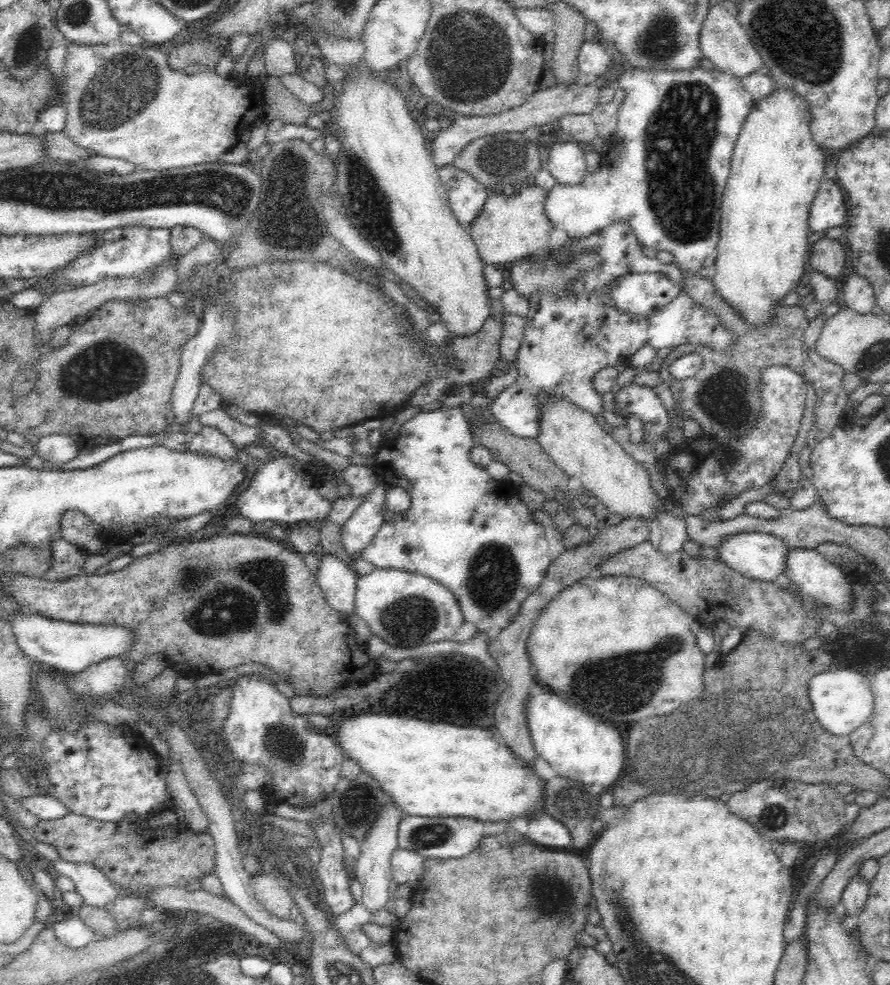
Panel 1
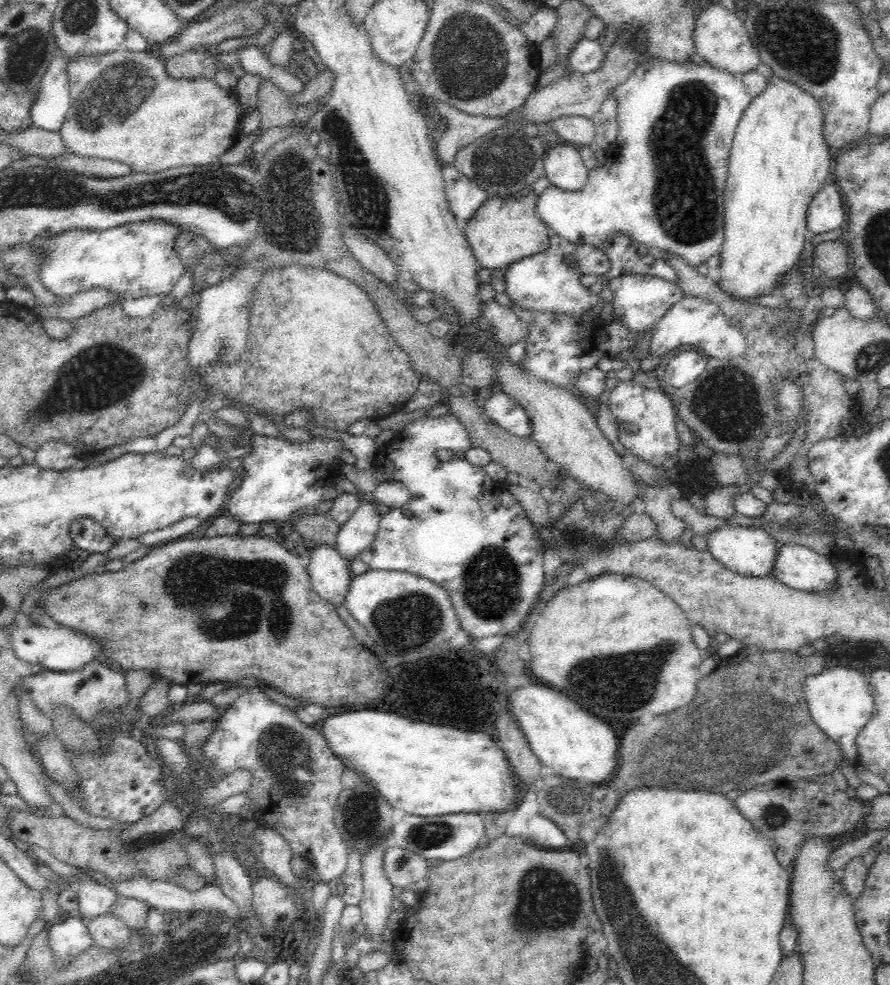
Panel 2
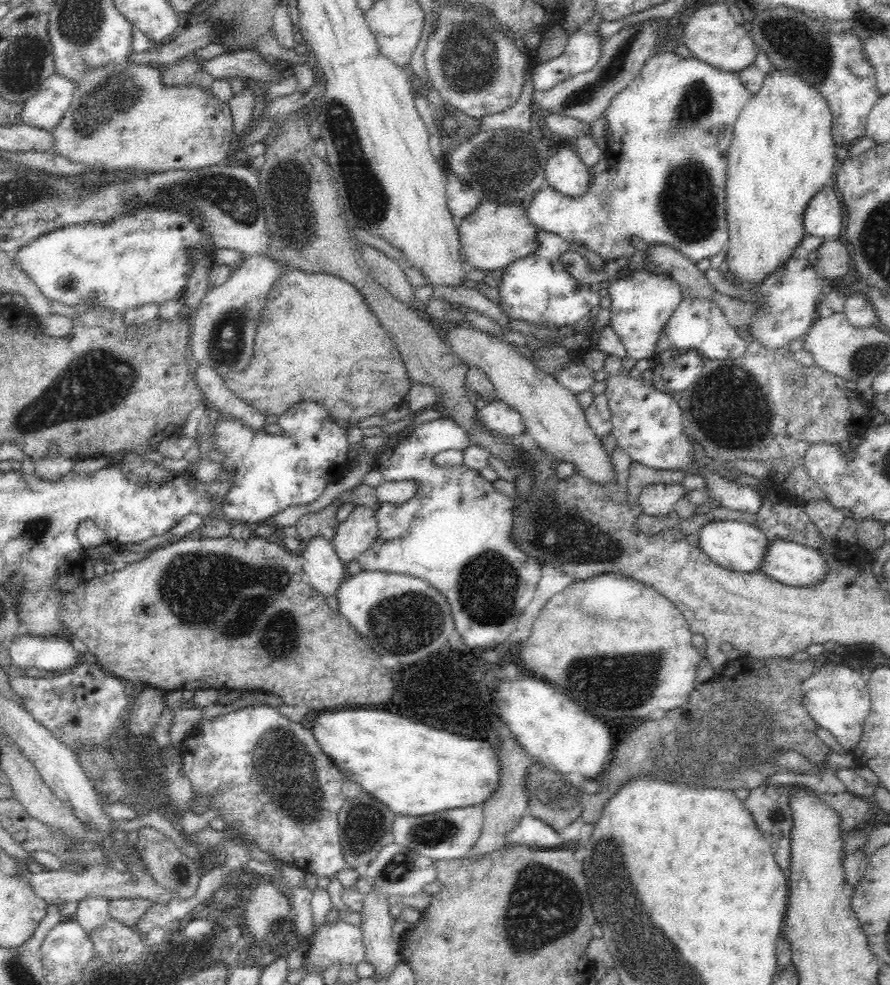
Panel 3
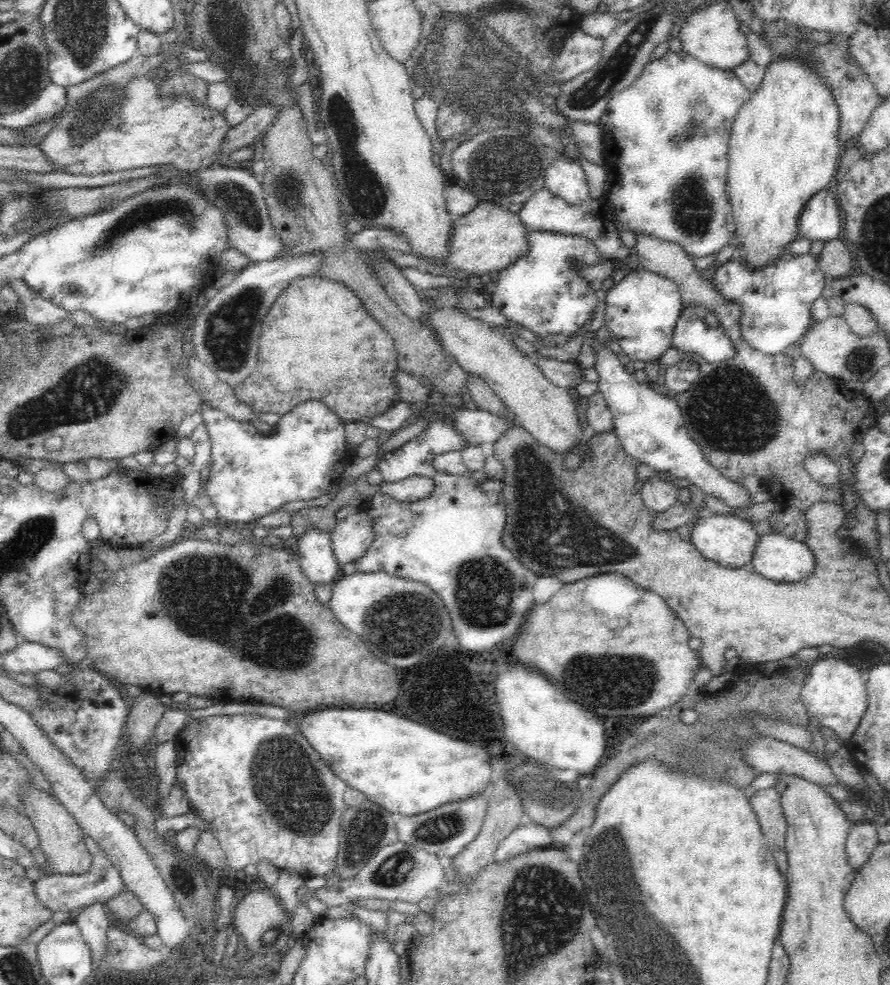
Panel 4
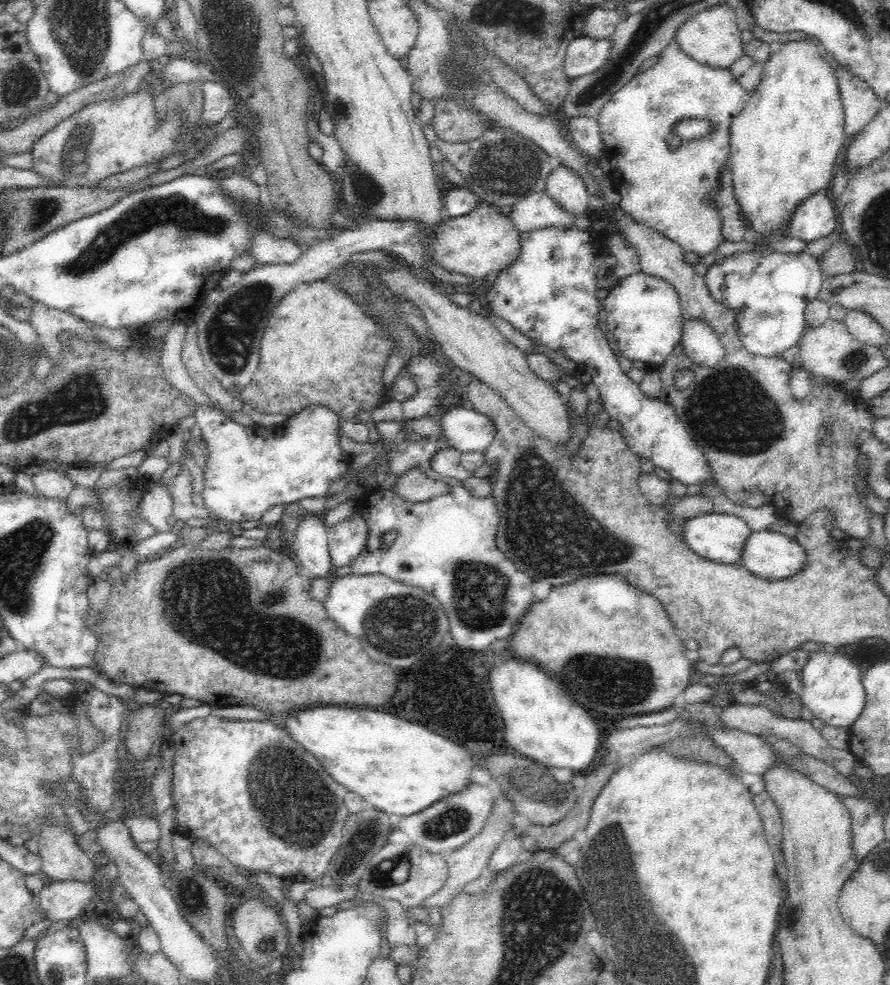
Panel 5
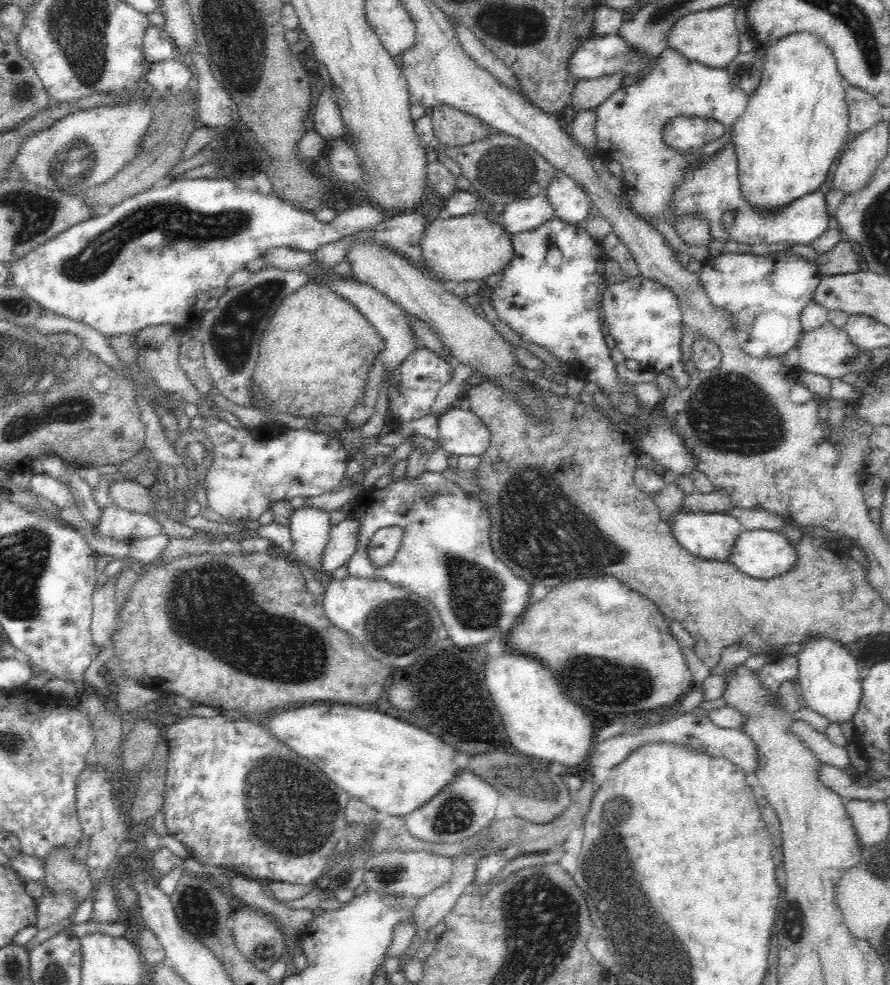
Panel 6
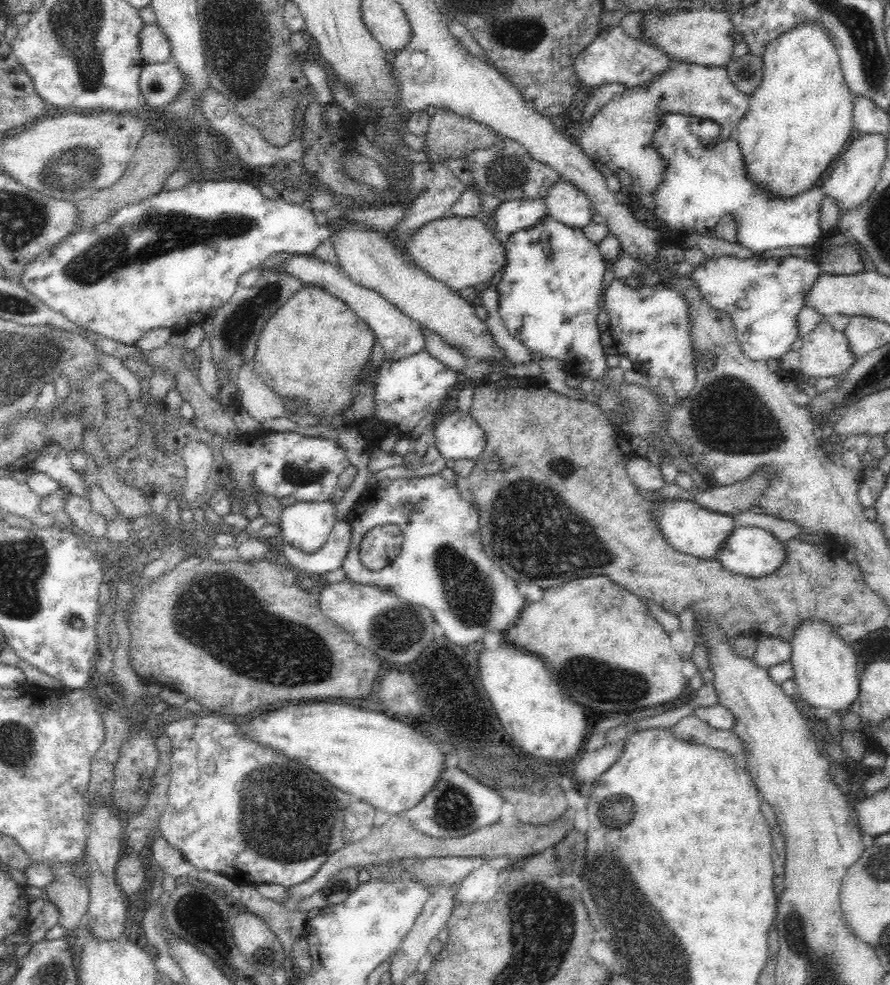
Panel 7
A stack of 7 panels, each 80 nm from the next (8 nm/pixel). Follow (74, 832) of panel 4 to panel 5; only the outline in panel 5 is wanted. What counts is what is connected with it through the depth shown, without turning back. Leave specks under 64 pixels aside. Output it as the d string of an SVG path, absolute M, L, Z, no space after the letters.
M42 825L40 832L40 852L42 860L41 875L48 882L91 882L96 872L95 864L92 863L90 851L83 852L76 845L76 835L73 832L65 832L65 828L58 825Z

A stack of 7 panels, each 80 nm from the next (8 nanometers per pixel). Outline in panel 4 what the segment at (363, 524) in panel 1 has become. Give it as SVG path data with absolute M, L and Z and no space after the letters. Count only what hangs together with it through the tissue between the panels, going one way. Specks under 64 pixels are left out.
M356 506L350 508L344 519L337 521L329 534L336 562L341 566L358 560L374 540L370 517Z

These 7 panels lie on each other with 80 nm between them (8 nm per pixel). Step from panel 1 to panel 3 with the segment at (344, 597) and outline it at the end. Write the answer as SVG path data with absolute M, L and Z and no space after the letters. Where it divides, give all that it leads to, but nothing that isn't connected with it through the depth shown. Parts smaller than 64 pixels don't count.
M312 536L296 548L302 570L309 583L325 596L336 594L338 586L348 573L346 565L338 558L331 540L323 536Z

